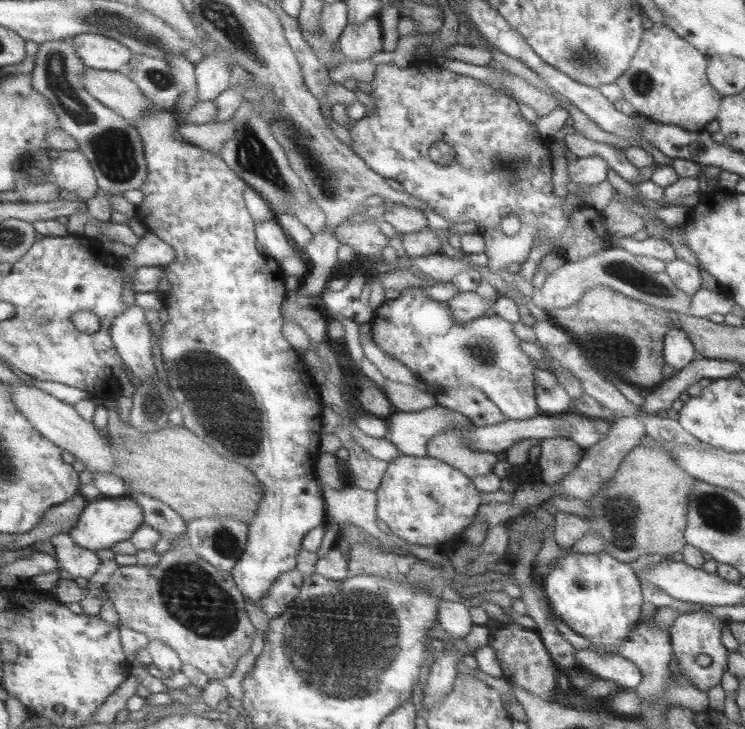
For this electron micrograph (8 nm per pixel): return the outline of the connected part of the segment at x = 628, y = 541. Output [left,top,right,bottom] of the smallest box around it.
[552,446,695,563]

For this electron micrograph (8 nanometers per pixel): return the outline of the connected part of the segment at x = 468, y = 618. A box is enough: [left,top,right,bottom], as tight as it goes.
[439,601,476,639]

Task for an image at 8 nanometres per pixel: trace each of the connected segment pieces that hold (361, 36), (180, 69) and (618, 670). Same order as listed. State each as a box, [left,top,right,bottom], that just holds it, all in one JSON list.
[[339,15,384,61],[168,55,199,122],[573,649,641,689]]

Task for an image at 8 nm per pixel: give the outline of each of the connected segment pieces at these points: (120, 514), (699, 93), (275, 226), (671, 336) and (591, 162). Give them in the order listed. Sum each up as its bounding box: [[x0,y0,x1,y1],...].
[[70,496,145,550],[614,24,722,132],[256,220,298,261],[662,325,697,371],[566,154,607,185]]

